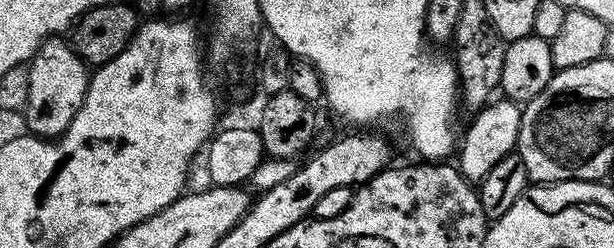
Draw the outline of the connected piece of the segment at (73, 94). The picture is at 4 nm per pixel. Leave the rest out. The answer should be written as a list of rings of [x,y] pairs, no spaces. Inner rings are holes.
[[[52,36],[39,45],[39,51],[29,63],[29,100],[25,117],[32,135],[37,138],[56,139],[64,134],[87,95],[89,67],[70,41]]]

